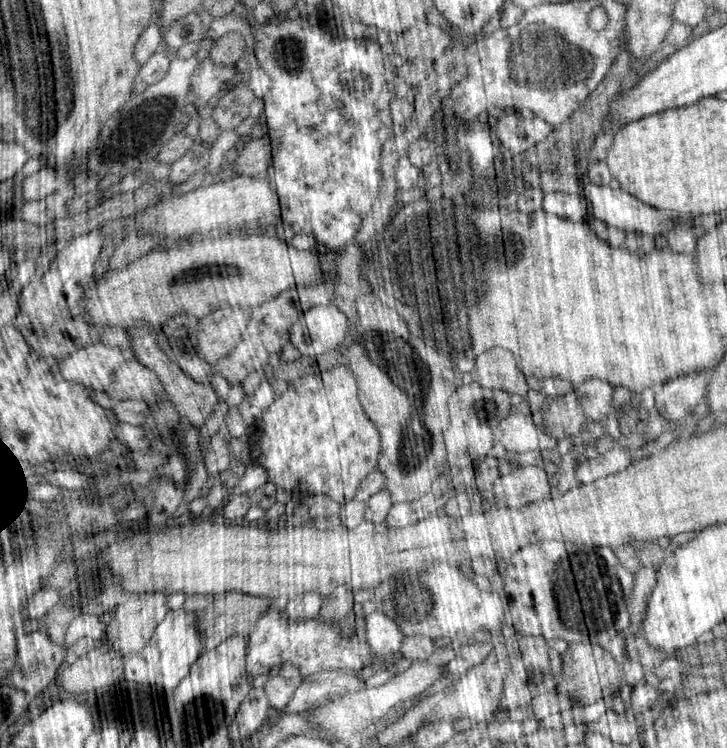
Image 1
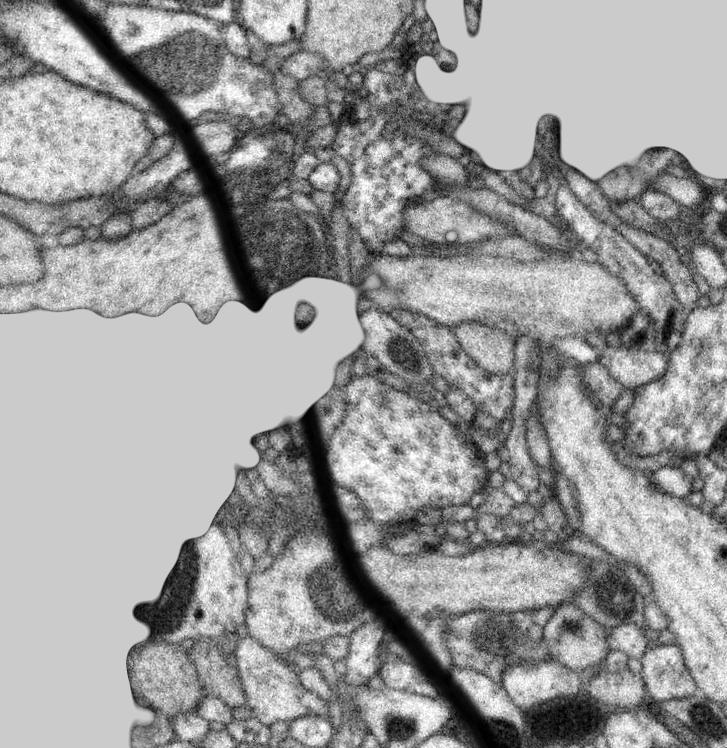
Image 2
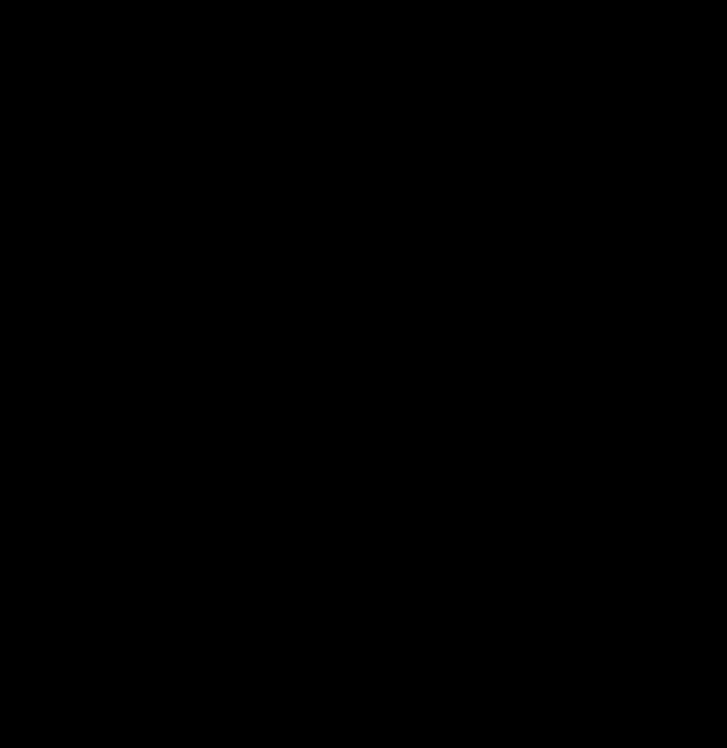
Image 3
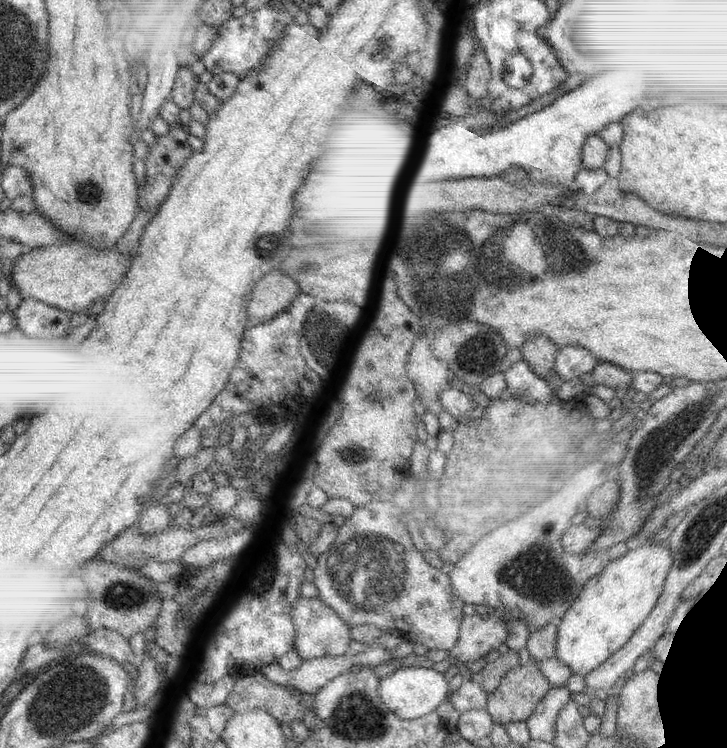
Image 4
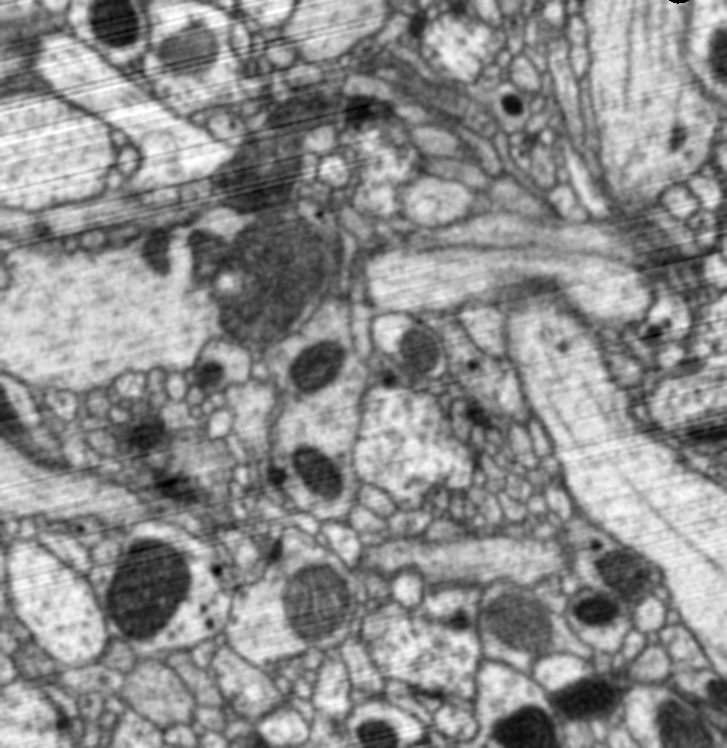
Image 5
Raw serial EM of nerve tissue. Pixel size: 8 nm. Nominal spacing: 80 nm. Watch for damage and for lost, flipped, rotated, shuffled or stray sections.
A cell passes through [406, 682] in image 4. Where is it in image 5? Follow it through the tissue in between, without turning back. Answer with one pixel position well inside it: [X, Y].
[283, 727]

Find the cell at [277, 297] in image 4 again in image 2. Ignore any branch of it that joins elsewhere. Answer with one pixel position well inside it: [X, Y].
[492, 350]

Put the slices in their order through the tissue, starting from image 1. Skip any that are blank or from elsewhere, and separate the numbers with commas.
1, 2, 5, 4

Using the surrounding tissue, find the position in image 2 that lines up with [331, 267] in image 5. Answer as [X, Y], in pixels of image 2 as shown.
[315, 258]

